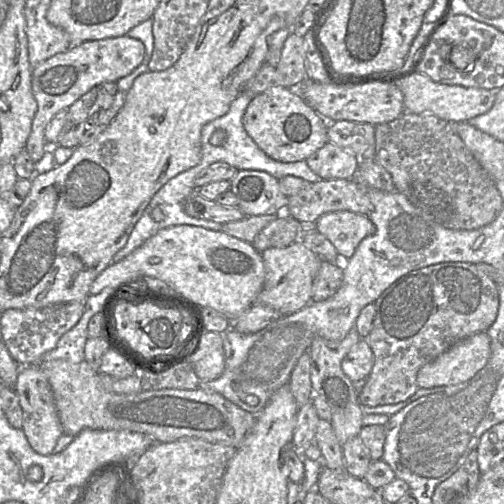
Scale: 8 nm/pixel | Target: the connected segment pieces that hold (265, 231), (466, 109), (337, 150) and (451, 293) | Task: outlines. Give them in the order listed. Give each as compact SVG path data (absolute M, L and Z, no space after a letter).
M276 212L278 217L268 223L251 243L260 253L272 247L286 247L301 238L304 225L287 214Z
M419 70L396 77L388 83L395 83L401 90L404 97L405 113L432 113L449 122L468 121L488 112L494 105L497 91L439 83L420 73Z
M330 141L310 155L306 162L323 180L358 177L356 175L359 169L359 156Z
M441 262L409 272L390 285L373 303L376 314L372 329L365 337L374 355L373 367L358 393L362 405L393 404L407 399L419 387L416 382L421 366L455 343L479 332L486 332L495 321L499 308L498 285L476 264Z

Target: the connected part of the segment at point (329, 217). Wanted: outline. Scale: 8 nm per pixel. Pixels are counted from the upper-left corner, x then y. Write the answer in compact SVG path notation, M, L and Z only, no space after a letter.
M347 210L326 213L310 226L324 235L338 254L345 257L345 261L354 254L366 236L375 232L375 226L368 215Z

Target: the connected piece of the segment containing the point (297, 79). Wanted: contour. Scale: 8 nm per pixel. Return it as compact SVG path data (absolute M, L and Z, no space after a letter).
M290 33L277 66L265 63L247 83L245 93L256 96L274 86L293 87L307 78L307 43L304 37Z

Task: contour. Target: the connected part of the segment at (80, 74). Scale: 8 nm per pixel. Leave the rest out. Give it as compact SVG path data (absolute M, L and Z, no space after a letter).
M123 35L72 45L67 51L55 54L32 68L31 88L37 109L26 149L33 163L38 162L47 149L45 129L58 112L68 109L94 86L117 82L132 73L144 61L145 53L145 46L140 40Z

